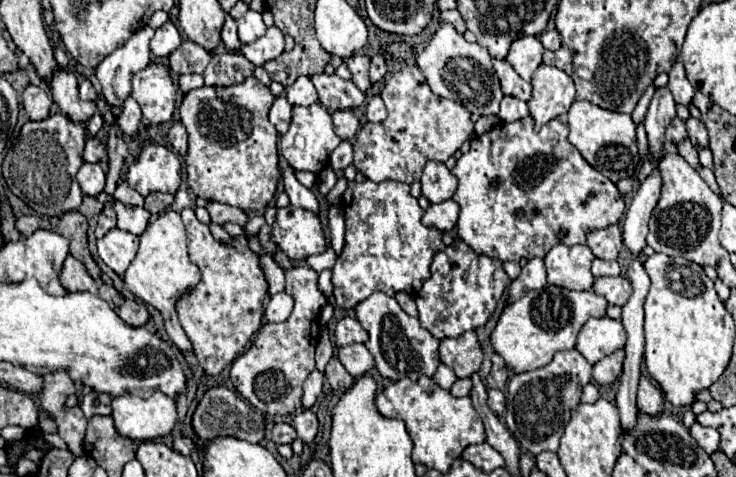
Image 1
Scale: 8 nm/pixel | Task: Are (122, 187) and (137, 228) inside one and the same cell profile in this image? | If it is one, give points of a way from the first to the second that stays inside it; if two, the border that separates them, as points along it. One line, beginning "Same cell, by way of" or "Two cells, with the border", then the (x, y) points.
Two cells, with the border (113, 200), (120, 200), (121, 202), (123, 202), (123, 204), (128, 204), (129, 206), (144, 207)

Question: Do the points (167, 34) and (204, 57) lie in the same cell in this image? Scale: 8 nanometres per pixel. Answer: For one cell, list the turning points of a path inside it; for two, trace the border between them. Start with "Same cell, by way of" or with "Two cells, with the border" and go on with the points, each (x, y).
Two cells, with the border (165, 61), (166, 57), (169, 56), (169, 54), (173, 52), (174, 49), (177, 49), (178, 45), (181, 45), (181, 42), (184, 38)

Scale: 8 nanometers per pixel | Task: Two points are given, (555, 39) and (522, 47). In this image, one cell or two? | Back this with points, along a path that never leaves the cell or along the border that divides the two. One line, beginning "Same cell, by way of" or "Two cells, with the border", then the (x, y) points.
Two cells, with the border (538, 36), (539, 40), (541, 41), (541, 44), (543, 44), (543, 46), (546, 49)

